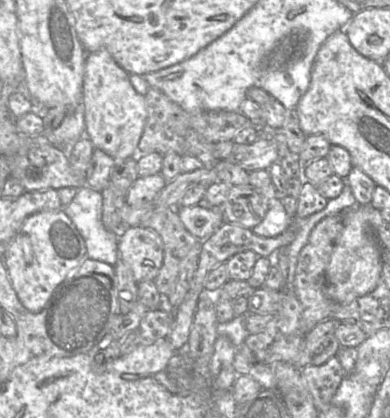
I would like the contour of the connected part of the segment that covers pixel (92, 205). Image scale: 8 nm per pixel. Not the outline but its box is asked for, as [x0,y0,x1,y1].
[63,185,119,266]

